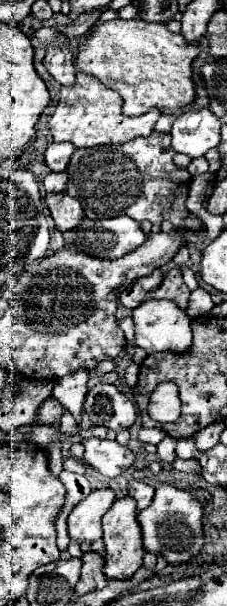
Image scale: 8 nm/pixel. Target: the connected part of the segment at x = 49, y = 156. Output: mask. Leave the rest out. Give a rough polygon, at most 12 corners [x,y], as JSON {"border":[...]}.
{"border":[[50,143],[44,161],[50,171],[64,171],[72,143]]}

